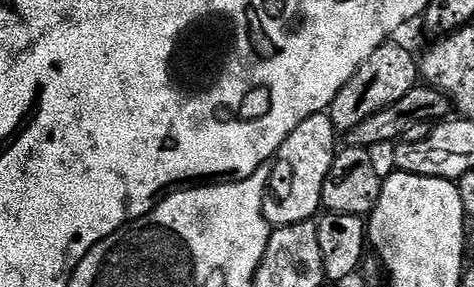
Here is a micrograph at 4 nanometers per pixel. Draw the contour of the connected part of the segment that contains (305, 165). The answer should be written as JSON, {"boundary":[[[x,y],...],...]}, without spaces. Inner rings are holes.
{"boundary":[[[328,112],[316,113],[303,119],[303,123],[299,123],[299,127],[295,127],[295,131],[287,135],[287,139],[281,144],[279,157],[280,160],[285,160],[285,165],[289,168],[289,190],[278,201],[266,200],[265,217],[270,226],[280,227],[311,221],[322,212],[323,183],[338,152],[339,131],[333,126]]]}

